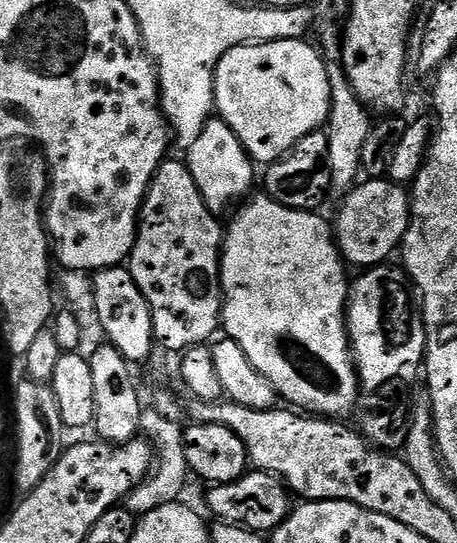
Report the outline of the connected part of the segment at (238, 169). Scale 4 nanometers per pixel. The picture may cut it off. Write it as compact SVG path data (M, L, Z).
M212 116L205 128L201 128L201 136L197 136L193 148L186 151L185 161L193 172L193 180L205 204L216 216L222 215L221 212L226 206L234 207L252 193L250 190L255 182L256 163L241 144L241 140L237 140L233 128L229 128L229 124L225 124L218 116Z

